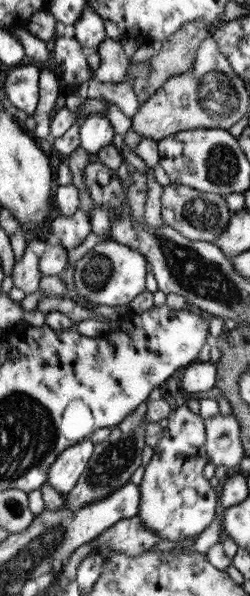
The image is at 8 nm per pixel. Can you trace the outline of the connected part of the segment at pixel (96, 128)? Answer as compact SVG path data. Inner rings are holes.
M91 113L79 124L79 146L85 149L88 155L96 155L111 143L114 134L106 114Z

